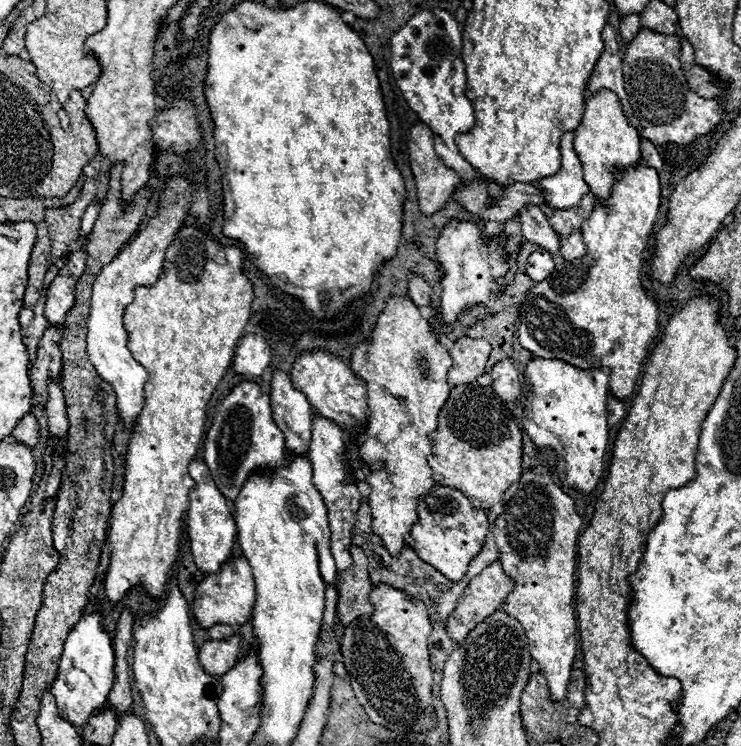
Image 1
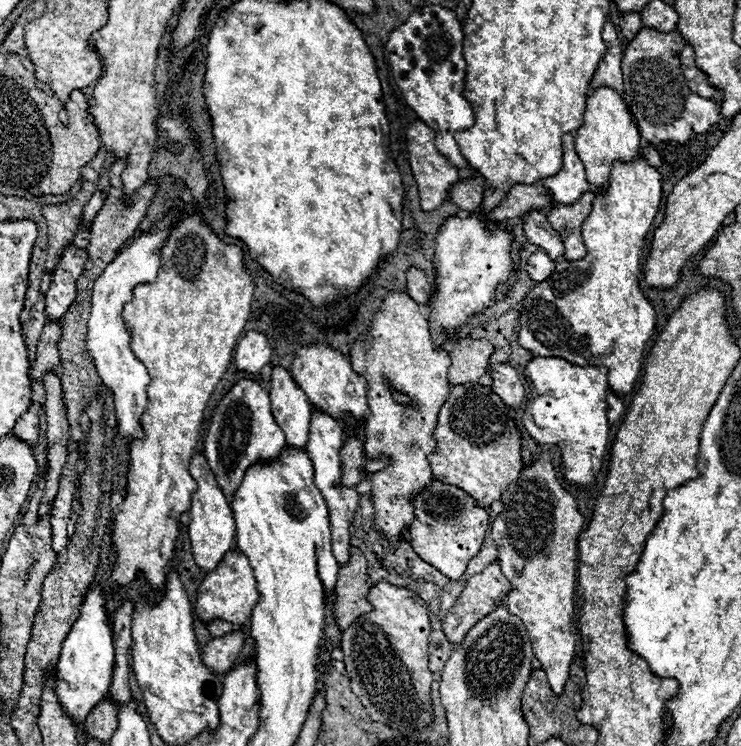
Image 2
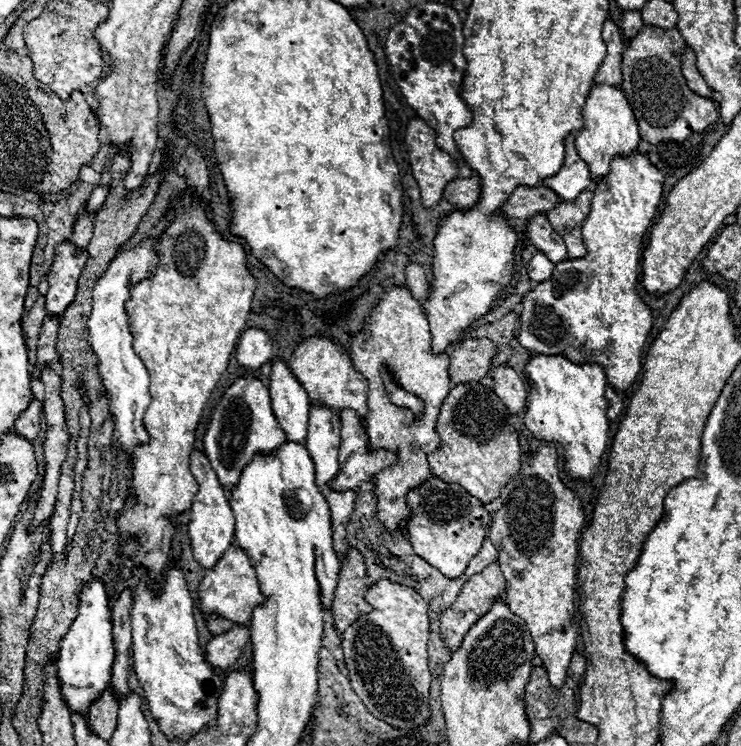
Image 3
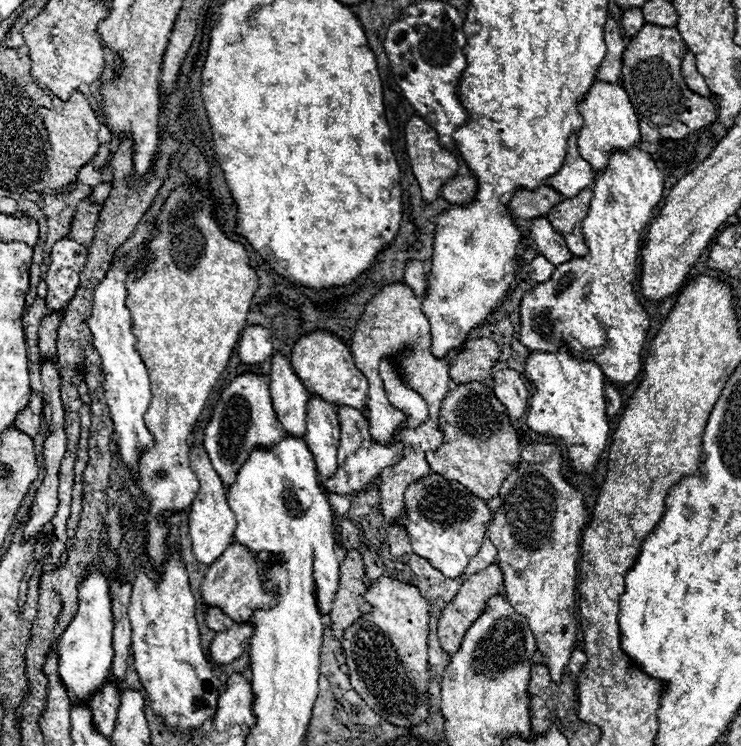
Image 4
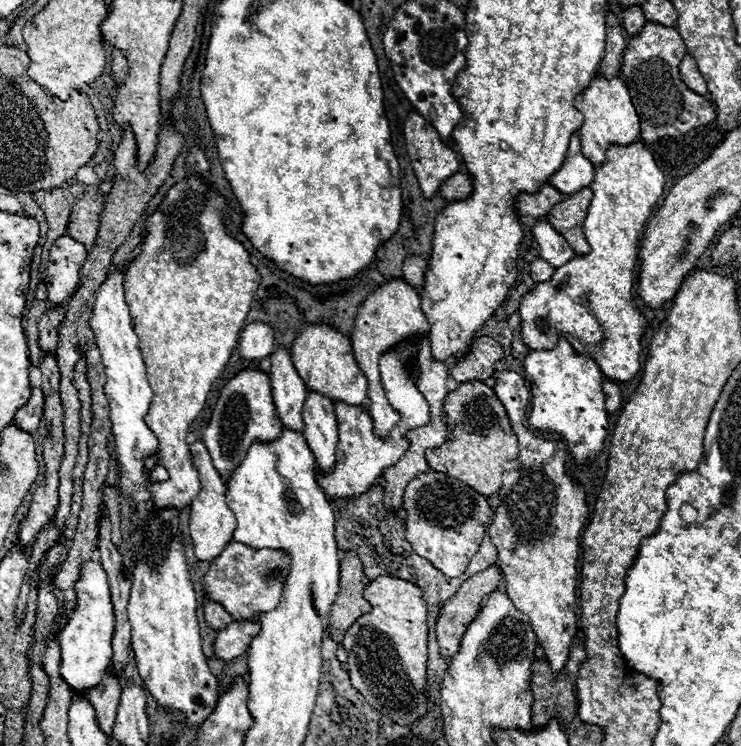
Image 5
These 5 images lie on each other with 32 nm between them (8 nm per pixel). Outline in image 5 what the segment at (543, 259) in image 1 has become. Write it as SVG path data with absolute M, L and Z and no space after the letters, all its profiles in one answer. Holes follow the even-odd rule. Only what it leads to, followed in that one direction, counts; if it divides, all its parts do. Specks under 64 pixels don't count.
M536 258L532 264L530 264L530 276L534 282L548 282L554 274L554 268L542 260L542 258Z

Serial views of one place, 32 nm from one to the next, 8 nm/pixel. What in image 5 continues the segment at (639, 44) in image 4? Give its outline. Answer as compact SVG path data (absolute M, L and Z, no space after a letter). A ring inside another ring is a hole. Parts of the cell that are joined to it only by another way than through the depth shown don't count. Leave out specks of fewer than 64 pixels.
M644 24L644 28L628 40L622 58L622 74L628 80L630 96L634 108L640 116L642 138L646 142L654 142L662 136L682 136L694 128L706 126L716 120L714 106L696 96L686 84L680 80L678 64L686 56L686 46L676 28L664 28L662 24Z

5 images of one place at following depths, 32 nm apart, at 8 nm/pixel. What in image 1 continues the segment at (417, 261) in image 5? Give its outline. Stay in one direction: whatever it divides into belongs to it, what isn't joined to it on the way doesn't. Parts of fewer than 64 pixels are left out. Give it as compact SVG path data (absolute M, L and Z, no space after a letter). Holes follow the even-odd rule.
M416 272L408 274L408 296L416 306L430 306L430 290L432 288L422 274Z

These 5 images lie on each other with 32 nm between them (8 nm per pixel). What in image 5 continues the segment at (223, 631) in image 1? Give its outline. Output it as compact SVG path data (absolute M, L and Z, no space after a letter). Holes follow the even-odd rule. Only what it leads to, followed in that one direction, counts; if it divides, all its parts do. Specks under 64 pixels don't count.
M212 600L204 602L204 616L206 616L206 622L216 630L224 630L228 624L234 622L234 618L220 604Z

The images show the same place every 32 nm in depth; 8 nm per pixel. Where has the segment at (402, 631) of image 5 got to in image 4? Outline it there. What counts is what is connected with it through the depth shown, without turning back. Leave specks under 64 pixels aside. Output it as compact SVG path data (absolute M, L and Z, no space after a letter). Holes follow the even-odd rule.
M380 576L374 580L368 590L364 592L364 598L374 606L370 614L360 616L342 638L342 648L346 654L346 666L348 676L352 682L352 688L364 698L364 702L390 720L396 726L416 726L428 716L428 604L424 602L418 588L392 580L386 576Z

